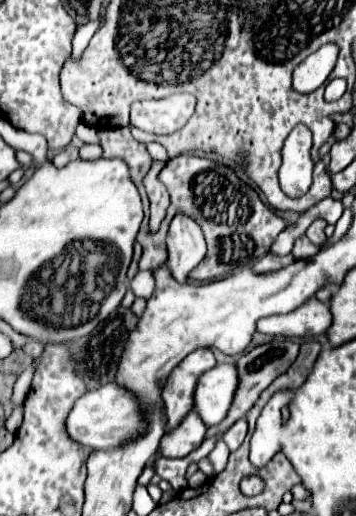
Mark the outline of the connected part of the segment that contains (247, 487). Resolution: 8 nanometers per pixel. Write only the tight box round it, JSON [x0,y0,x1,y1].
[240,477,264,495]

